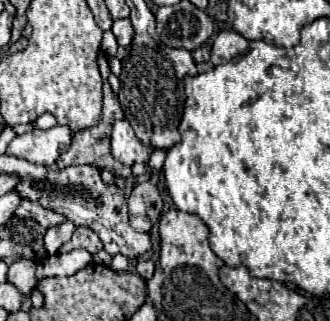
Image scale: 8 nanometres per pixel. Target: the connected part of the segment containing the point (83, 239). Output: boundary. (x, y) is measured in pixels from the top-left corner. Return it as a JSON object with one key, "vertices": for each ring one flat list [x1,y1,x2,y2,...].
{"vertices":[[75,227,73,237,65,245,61,245,59,253,69,253,69,251,75,251,75,249,87,249,91,255,95,255,97,251,103,249,103,243,97,237,97,233,91,231,89,227]]}

